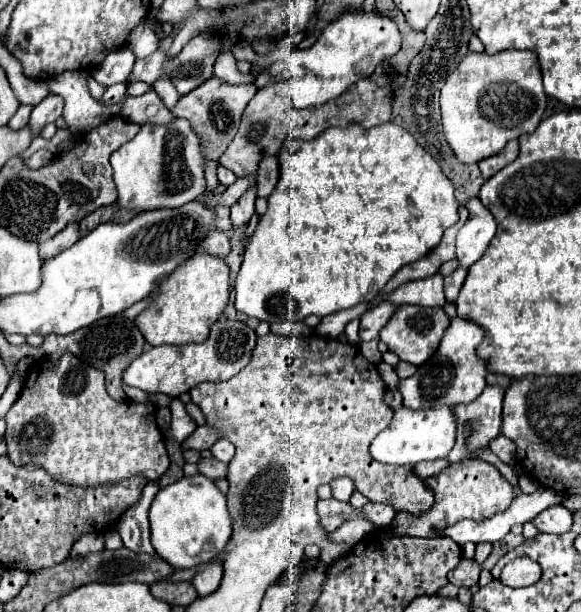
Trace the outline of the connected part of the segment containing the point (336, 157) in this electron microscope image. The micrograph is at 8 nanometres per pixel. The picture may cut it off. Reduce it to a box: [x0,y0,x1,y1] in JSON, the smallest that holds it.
[235,123,459,323]

